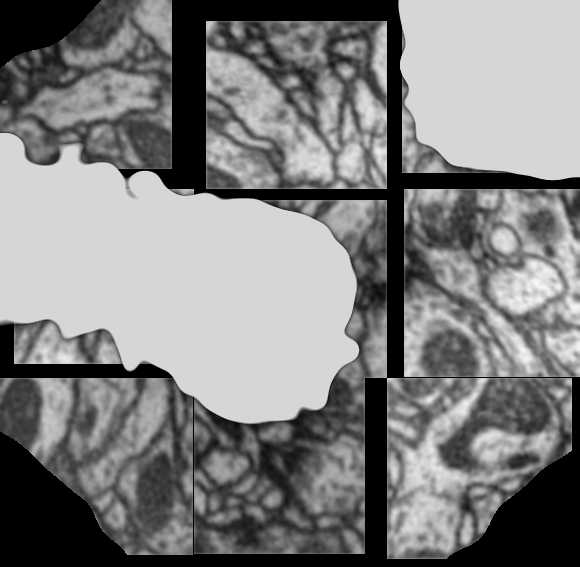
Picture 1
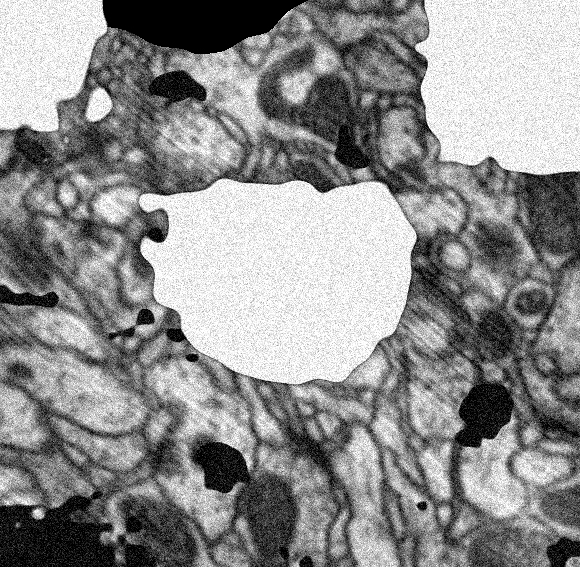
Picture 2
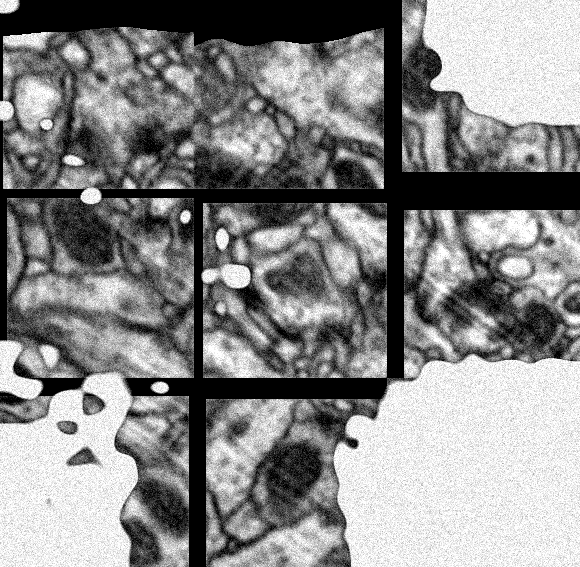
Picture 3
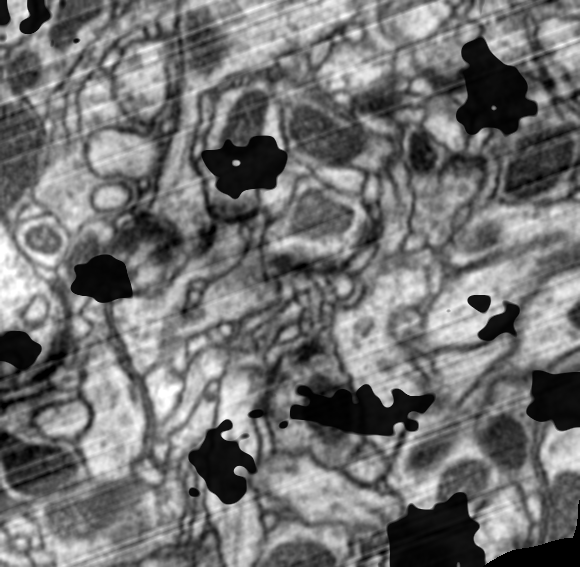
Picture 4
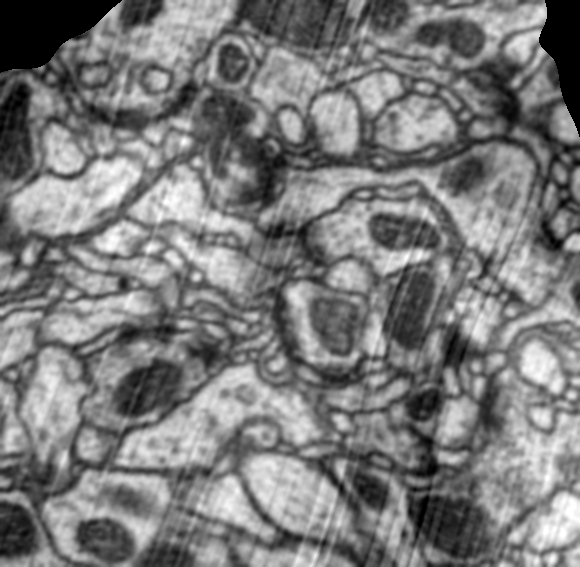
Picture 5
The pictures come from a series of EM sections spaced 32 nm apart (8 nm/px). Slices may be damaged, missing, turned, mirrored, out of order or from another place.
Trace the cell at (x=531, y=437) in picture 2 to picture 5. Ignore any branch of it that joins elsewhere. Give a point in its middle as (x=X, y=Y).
(x=104, y=144)

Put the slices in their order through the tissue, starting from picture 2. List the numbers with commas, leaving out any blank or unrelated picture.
2, 1, 3, 4, 5

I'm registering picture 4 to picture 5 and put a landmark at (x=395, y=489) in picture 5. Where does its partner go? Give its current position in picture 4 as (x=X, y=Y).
(x=490, y=211)

